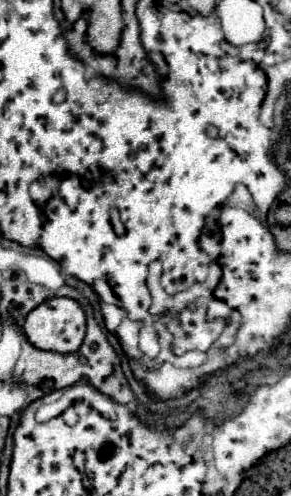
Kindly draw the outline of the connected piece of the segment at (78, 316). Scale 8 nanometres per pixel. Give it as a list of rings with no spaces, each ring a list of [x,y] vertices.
[[[49,298],[27,314],[23,332],[25,332],[27,340],[39,350],[49,350],[49,352],[57,352],[57,354],[73,354],[79,350],[79,346],[83,342],[85,312],[71,298]]]

